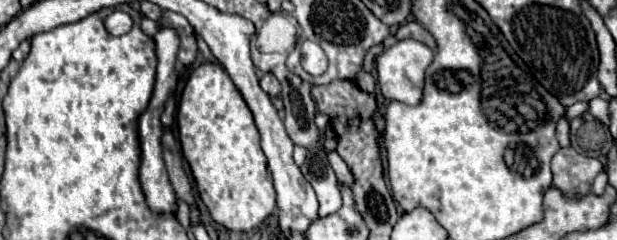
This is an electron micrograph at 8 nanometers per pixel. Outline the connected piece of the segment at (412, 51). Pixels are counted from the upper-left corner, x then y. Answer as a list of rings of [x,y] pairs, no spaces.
[[[404,39],[386,49],[376,59],[378,69],[378,85],[382,95],[388,101],[402,101],[406,105],[418,105],[422,101],[422,89],[424,89],[424,71],[432,63],[434,53],[424,43],[418,43],[414,39]]]

